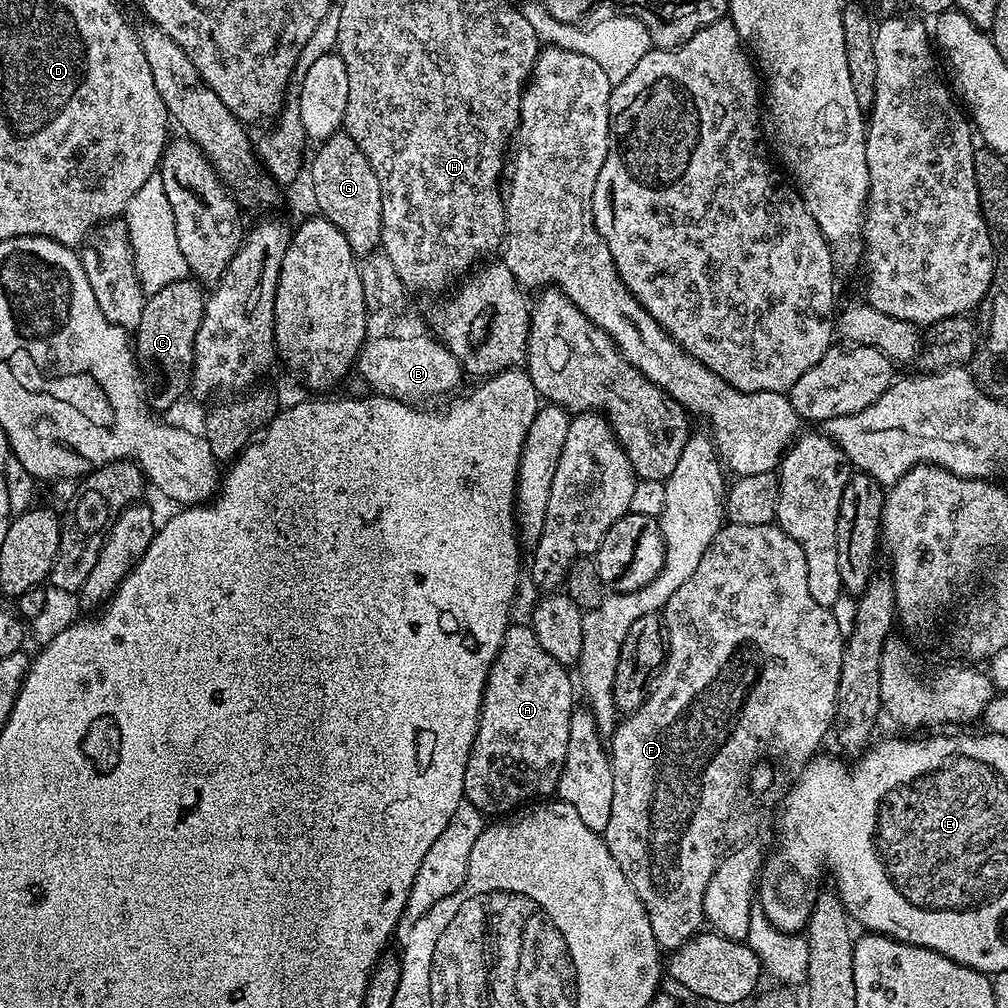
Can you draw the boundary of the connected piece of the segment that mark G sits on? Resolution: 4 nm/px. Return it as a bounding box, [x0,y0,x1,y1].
[308,130,382,255]

